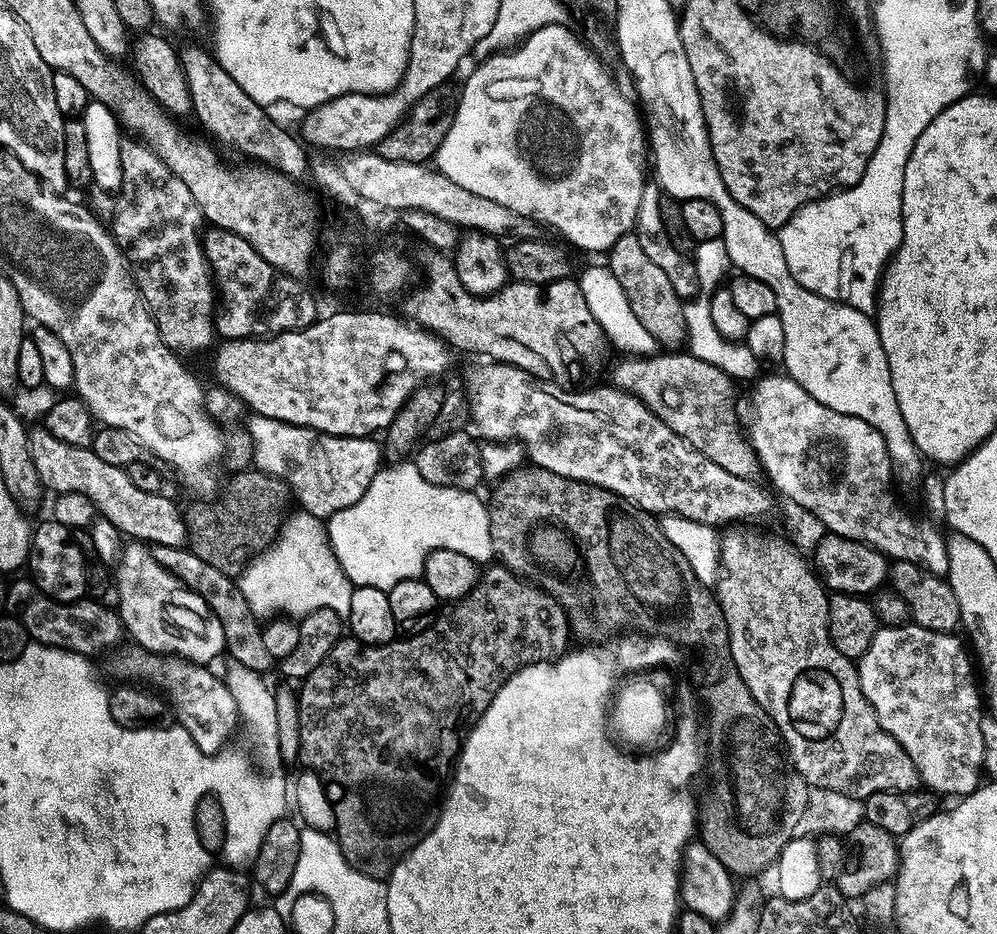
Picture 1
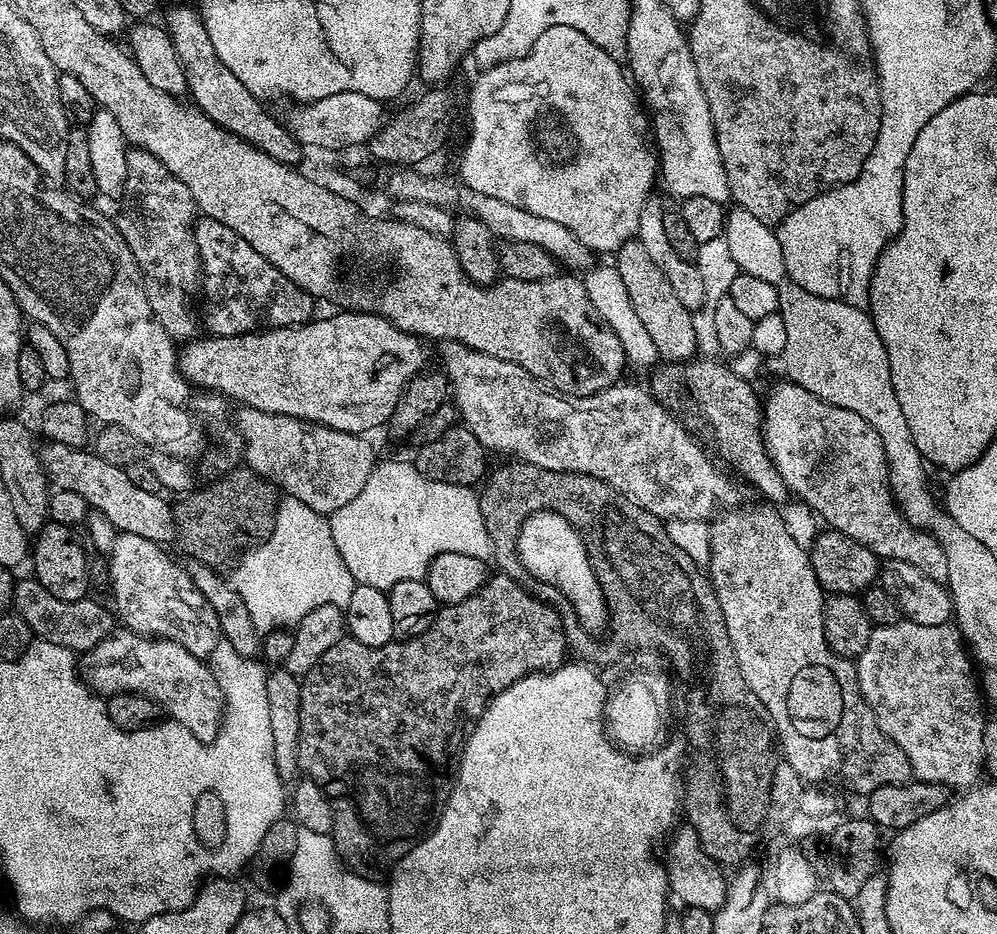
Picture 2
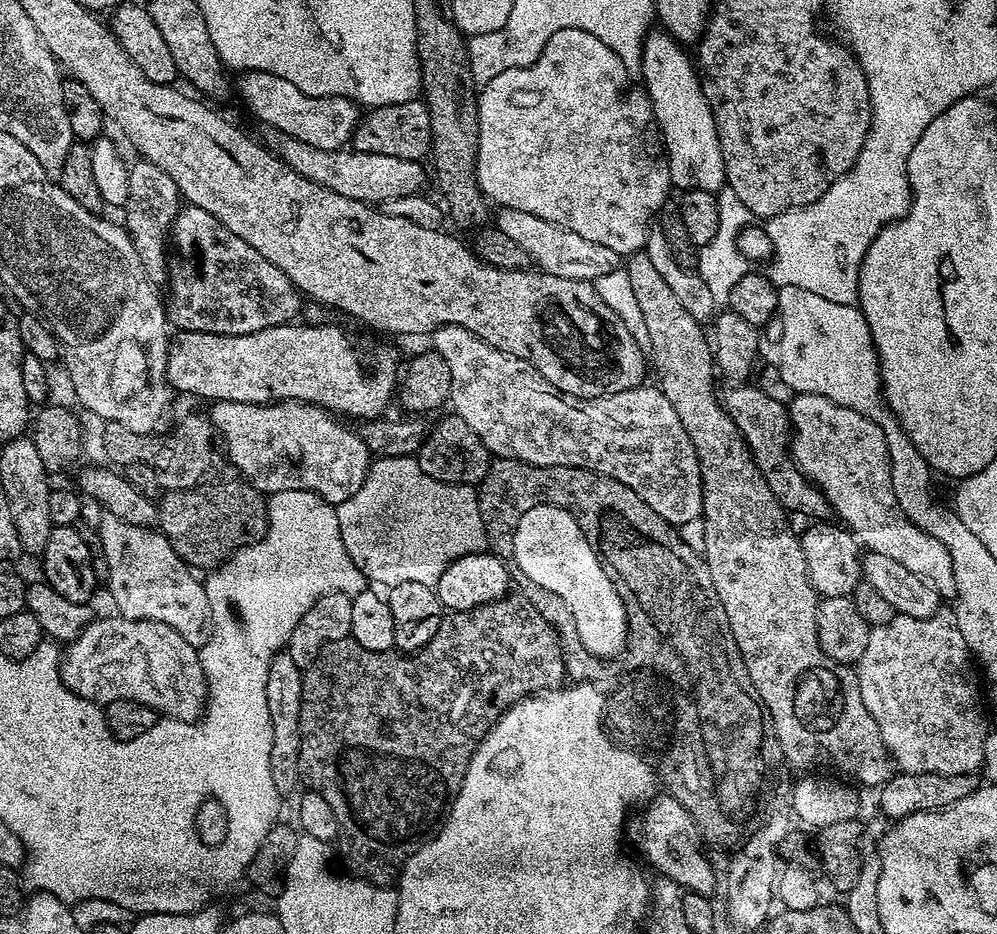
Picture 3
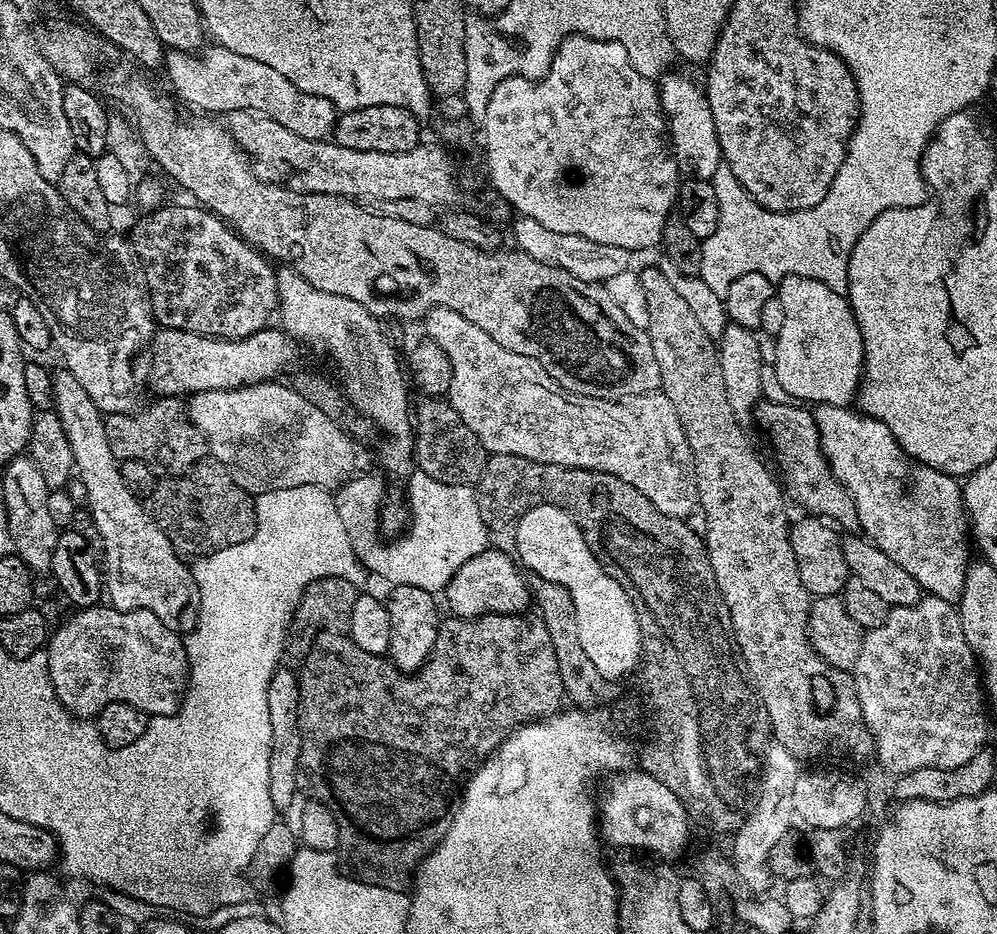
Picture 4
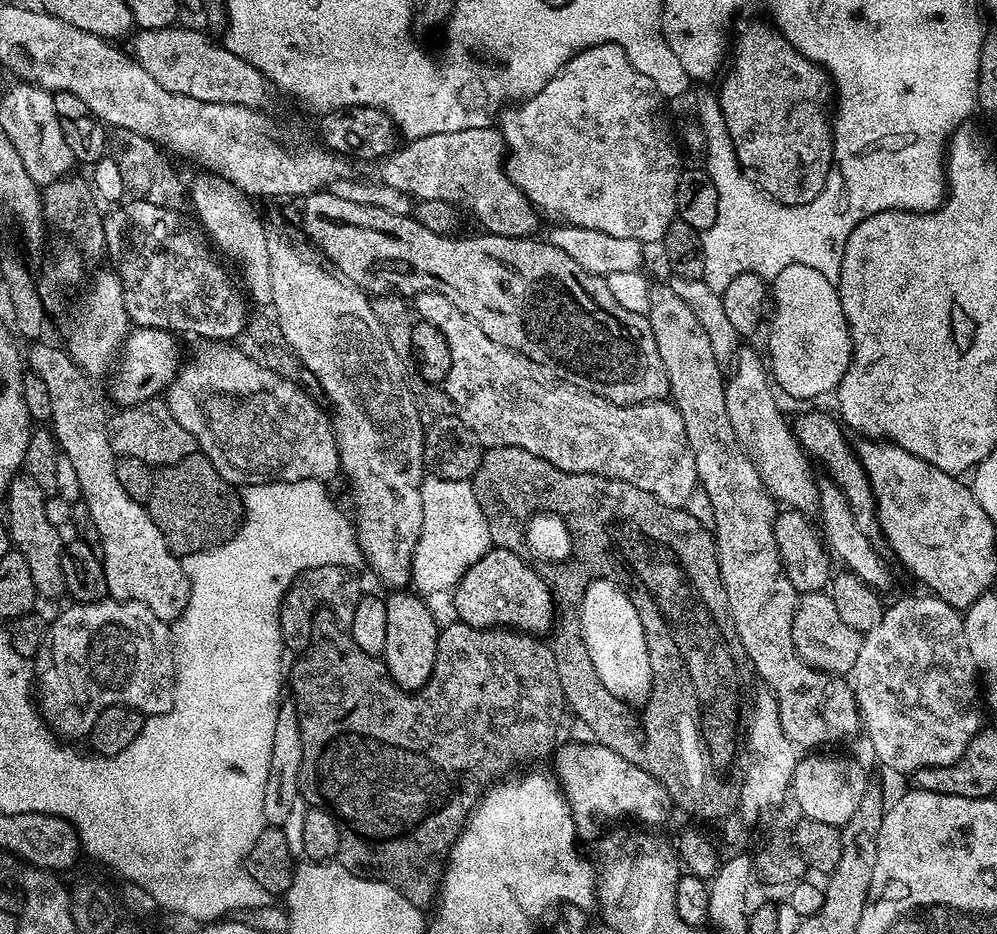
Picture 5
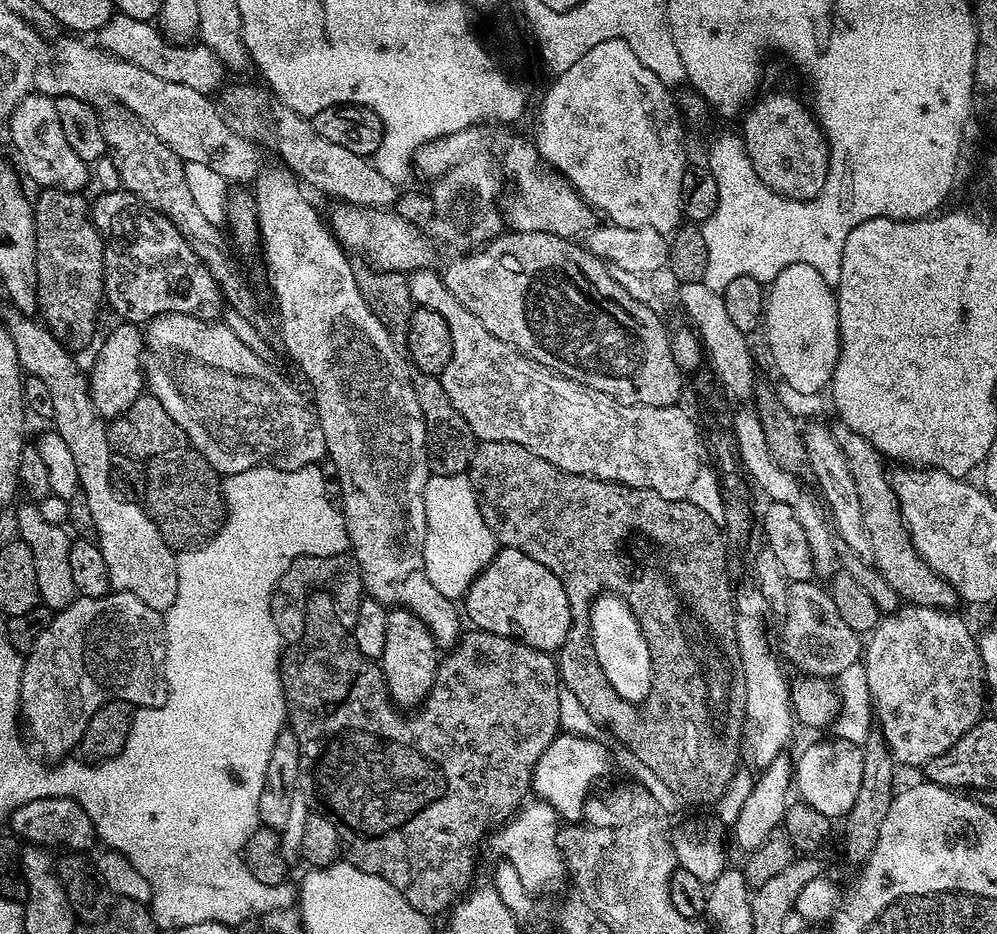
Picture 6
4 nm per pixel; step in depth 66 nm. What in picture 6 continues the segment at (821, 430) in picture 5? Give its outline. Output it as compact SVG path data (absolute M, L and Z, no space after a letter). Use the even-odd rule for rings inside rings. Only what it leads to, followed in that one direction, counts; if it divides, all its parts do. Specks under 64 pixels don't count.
M839 422L833 424L830 431L850 466L850 474L858 490L858 502L862 502L862 522L866 526L866 534L870 534L872 547L870 560L876 571L882 574L882 578L886 578L886 582L890 582L890 586L894 586L901 601L927 608L955 609L957 607L955 604L958 604L956 591L916 553L912 539L908 537L900 513L900 504L896 501L886 468L884 472L885 457L881 456L873 444L866 442L862 434L854 434L850 426Z

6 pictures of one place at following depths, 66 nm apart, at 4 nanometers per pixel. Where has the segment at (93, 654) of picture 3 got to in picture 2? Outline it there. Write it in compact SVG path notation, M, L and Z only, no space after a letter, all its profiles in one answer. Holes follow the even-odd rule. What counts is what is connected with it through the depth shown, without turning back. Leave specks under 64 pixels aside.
M116 630L83 653L78 668L84 683L101 697L137 692L159 704L175 723L190 730L204 744L211 744L220 733L220 722L226 715L221 681L201 657L190 654L178 642Z

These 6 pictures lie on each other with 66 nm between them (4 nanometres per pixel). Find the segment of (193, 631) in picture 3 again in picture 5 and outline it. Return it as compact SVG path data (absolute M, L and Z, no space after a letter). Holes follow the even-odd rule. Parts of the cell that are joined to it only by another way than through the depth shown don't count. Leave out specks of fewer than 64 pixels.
M33 343L29 347L32 348L29 352L27 349L26 364L31 371L40 375L42 382L46 382L52 411L51 430L56 436L56 443L59 444L61 453L66 458L70 458L74 471L78 473L80 495L86 502L86 506L90 506L90 518L94 518L94 526L100 535L98 551L104 561L108 596L114 600L133 600L150 609L159 620L175 622L184 613L184 607L192 589L188 576L184 573L181 557L172 553L166 538L162 538L162 530L154 526L147 507L134 502L134 498L130 498L130 494L126 494L126 490L122 490L122 486L118 483L116 473L118 457L116 451L110 446L108 437L109 413L104 412L104 404L100 401L95 386L92 385L95 383L68 357L63 347L55 348L52 344L44 343Z

